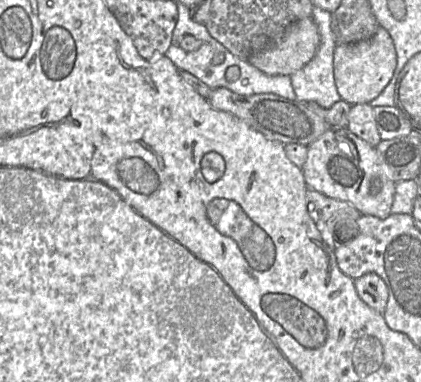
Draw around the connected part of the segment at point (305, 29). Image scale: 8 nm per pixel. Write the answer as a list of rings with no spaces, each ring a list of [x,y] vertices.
[[[312,17],[291,24],[269,47],[252,54],[248,62],[267,75],[288,75],[301,69],[315,55],[320,44]]]

